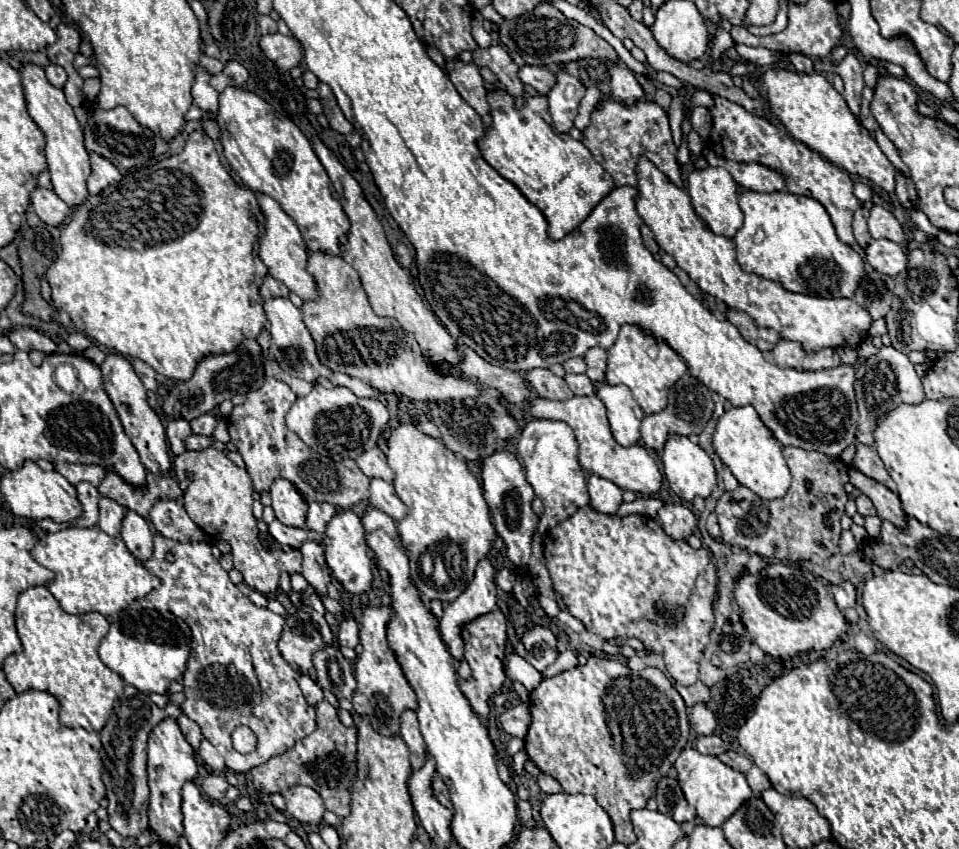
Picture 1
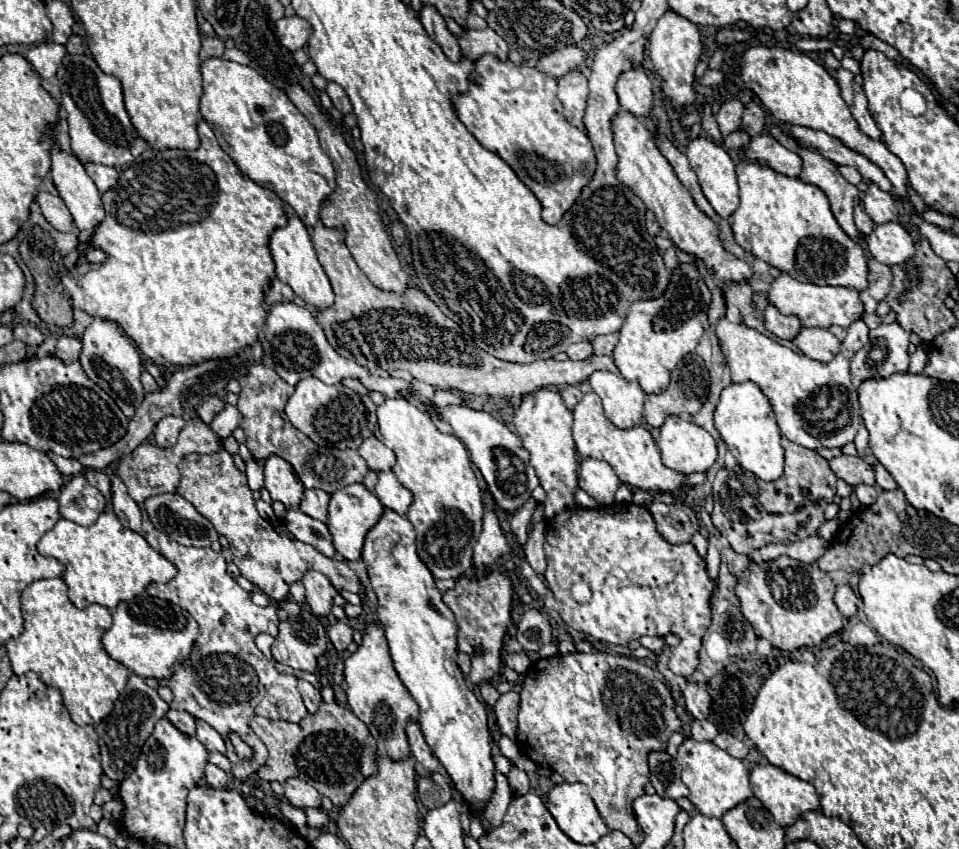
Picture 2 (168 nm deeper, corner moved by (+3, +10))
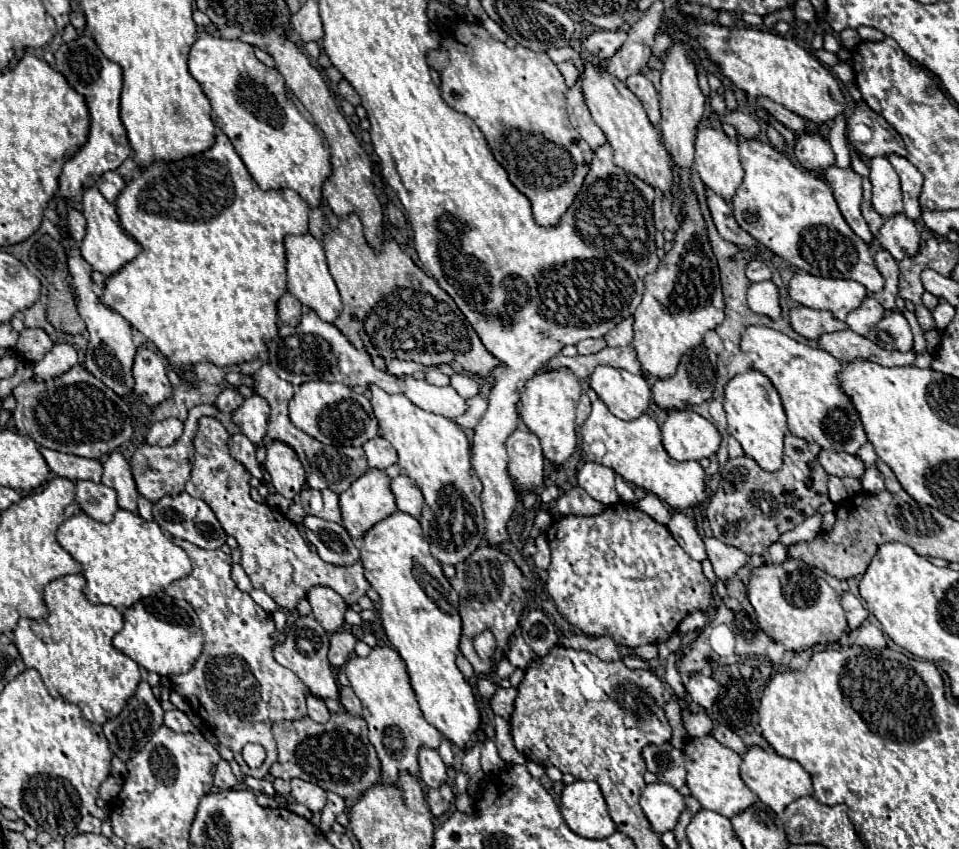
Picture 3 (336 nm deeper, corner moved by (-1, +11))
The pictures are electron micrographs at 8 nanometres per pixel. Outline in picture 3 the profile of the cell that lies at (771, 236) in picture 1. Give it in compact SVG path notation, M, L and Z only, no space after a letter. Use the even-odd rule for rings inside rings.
M741 139L739 153L745 179L735 191L733 215L741 229L801 271L819 277L855 279L871 293L883 289L885 279L877 271L869 247L851 231L823 179L797 169L783 153L757 139Z

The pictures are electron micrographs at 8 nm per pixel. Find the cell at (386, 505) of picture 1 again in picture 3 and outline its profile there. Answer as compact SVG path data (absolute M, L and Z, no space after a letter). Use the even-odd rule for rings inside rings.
M399 475L391 481L391 489L393 489L393 495L397 499L399 511L409 513L415 519L419 519L421 517L421 507L423 507L423 493L415 485L415 481L407 475Z

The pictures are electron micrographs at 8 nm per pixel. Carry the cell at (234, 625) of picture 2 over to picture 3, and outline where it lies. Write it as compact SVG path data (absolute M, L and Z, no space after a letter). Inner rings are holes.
M181 539L173 541L189 555L193 571L189 577L173 581L167 587L167 593L191 603L201 621L205 647L193 669L185 675L173 675L171 685L191 705L193 713L205 721L205 725L229 739L233 757L243 773L259 779L267 777L269 767L277 759L271 725L303 719L307 715L305 685L295 677L295 673L275 661L273 647L277 641L271 637L275 623L271 615L249 597L249 593L239 591L231 581L231 557L221 549L209 551ZM247 743L259 743L267 751L259 769L249 769L241 757Z

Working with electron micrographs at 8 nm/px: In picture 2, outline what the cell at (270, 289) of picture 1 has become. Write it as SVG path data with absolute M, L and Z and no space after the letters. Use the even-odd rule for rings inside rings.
M273 278L269 288L267 288L267 292L265 292L265 302L267 304L275 304L279 300L293 300L293 296L295 294L293 294L293 290L287 284L283 284L281 280Z

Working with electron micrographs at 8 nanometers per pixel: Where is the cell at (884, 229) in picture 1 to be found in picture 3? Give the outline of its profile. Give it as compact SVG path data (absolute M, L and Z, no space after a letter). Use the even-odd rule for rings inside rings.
M885 157L871 159L871 185L873 185L873 207L885 219L903 211L899 177Z

